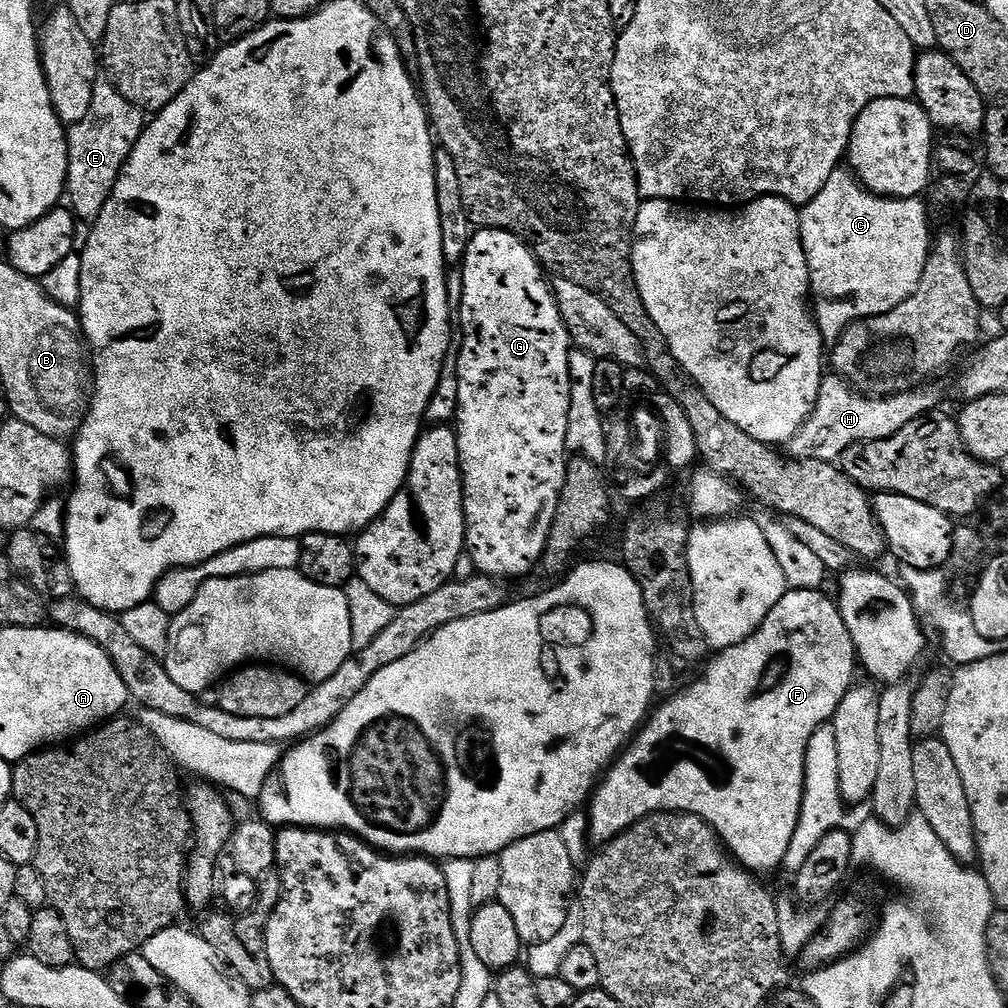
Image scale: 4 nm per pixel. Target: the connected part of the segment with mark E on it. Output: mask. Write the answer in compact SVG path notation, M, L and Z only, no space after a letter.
M101 76L96 80L90 111L82 122L69 127L68 170L66 196L68 206L79 221L91 222L110 198L110 191L121 172L122 166L129 158L138 138L144 131L146 116L143 109L135 107L124 99L121 92L113 86L112 81Z

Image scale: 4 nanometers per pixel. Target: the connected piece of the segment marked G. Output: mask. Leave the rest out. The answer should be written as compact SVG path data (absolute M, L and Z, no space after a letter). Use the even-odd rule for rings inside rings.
M481 228L473 231L470 238L470 246L466 246L466 254L462 261L462 304L461 310L458 315L458 328L463 332L463 340L461 342L461 352L458 354L458 402L456 417L454 419L454 427L456 429L456 437L458 438L458 450L460 451L460 473L464 479L464 543L466 545L467 559L472 559L472 564L477 573L481 576L491 576L493 578L505 578L504 576L528 576L535 570L536 564L538 565L543 561L544 552L548 549L548 535L550 534L550 526L554 522L554 514L558 510L558 498L560 491L564 485L564 479L568 473L568 462L570 459L569 450L567 448L567 416L570 414L570 398L571 398L571 380L570 380L570 366L568 365L568 354L570 351L570 341L568 339L568 331L566 330L566 322L560 313L560 307L556 301L556 294L553 285L548 284L549 277L546 275L546 269L543 264L537 260L536 255L532 252L531 248L515 236L513 232L506 230L498 230L497 228Z

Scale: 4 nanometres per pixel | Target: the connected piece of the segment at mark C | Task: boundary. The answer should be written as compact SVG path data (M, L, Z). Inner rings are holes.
M848 170L830 174L830 182L818 190L818 198L800 208L800 233L808 259L810 300L825 345L835 345L856 321L886 314L914 294L930 251L928 216L930 208L923 199L875 196Z

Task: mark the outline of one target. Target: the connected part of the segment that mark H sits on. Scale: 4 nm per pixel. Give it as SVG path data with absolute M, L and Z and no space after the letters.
M828 374L821 379L818 398L812 413L790 442L791 455L798 460L839 461L840 455L855 444L869 444L871 440L890 438L919 416L927 416L937 407L940 396L932 386L913 388L896 396L873 398L857 392L845 377Z

